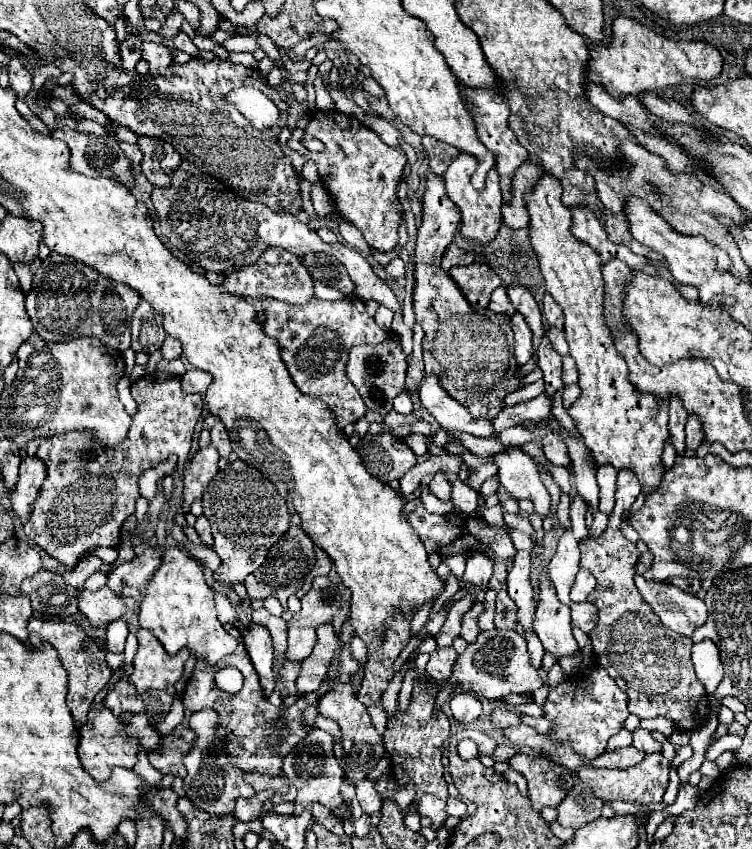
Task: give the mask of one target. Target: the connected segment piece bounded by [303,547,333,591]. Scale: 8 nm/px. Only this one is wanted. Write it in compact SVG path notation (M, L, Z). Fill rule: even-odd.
M315 547L315 567L311 569L311 573L305 577L305 583L303 583L303 589L305 591L309 591L311 589L311 581L315 579L315 577L319 577L319 575L329 575L329 571L331 571L331 559L325 555L325 551L321 551L321 549L317 549Z

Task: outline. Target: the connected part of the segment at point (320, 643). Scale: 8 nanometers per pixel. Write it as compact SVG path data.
M325 623L317 629L317 645L313 647L313 653L301 663L301 673L297 677L297 691L305 695L319 689L325 675L329 673L335 651L337 651L335 631L331 623Z

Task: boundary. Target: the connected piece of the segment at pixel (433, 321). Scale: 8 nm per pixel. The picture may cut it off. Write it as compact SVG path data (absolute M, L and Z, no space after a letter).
M427 173L427 189L423 193L423 217L421 225L417 229L417 247L415 247L415 291L413 291L413 311L417 317L417 323L423 327L423 361L425 361L425 375L437 375L445 391L457 399L461 405L469 407L469 413L473 417L493 419L501 409L505 395L509 391L519 389L519 377L517 377L517 363L513 357L513 331L509 325L507 315L497 315L489 309L485 311L473 311L473 307L465 301L463 293L457 289L453 279L441 269L441 257L447 249L447 245L453 241L453 235L461 223L461 211L457 205L449 199L445 191L443 177L435 173Z

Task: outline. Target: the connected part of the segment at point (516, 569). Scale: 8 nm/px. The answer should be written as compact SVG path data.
M517 551L511 565L511 573L507 577L507 593L519 609L519 625L525 631L533 631L533 611L537 609L533 585L529 581L529 565L531 555L527 551Z

